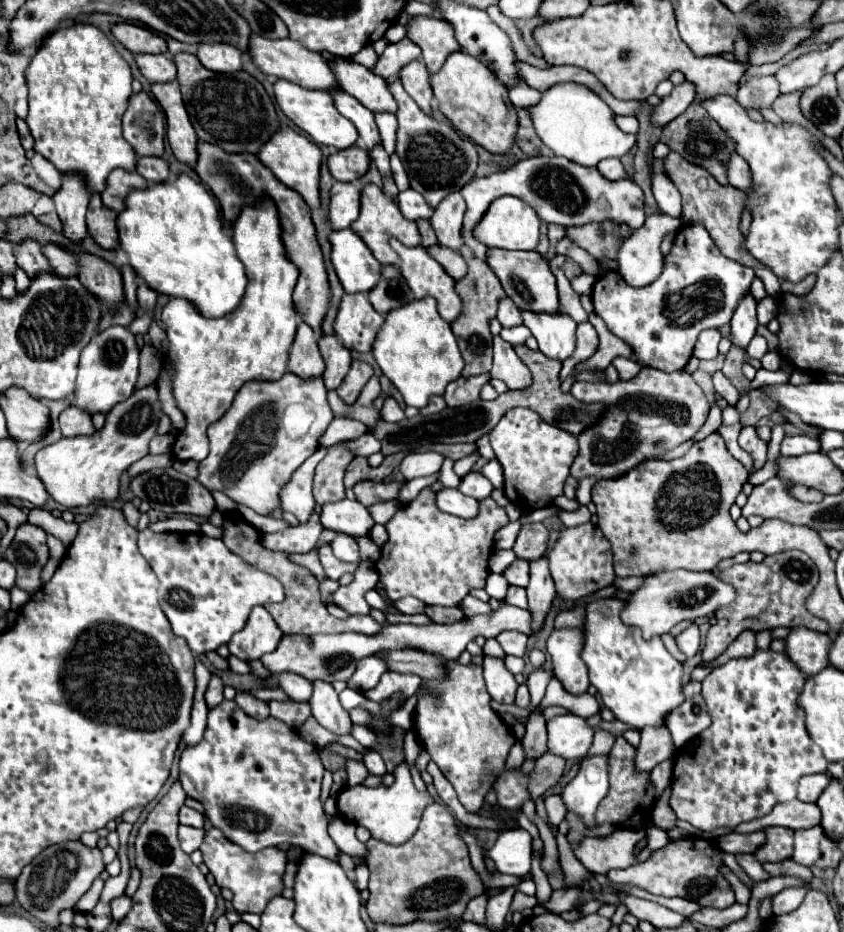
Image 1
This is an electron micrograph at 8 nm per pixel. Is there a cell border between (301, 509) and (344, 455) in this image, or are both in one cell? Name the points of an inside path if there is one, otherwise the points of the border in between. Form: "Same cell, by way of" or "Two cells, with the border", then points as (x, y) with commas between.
Two cells, with the border (317, 510), (317, 502), (313, 493), (313, 481), (315, 469), (327, 454), (327, 447)

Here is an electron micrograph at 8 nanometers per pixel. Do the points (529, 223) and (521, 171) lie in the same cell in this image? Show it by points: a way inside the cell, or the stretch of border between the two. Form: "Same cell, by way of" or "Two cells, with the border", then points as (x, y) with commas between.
Two cells, with the border (475, 230), (481, 217), (484, 216), (485, 211), (488, 211), (492, 202), (504, 196), (520, 198), (522, 202), (536, 210), (541, 221)

